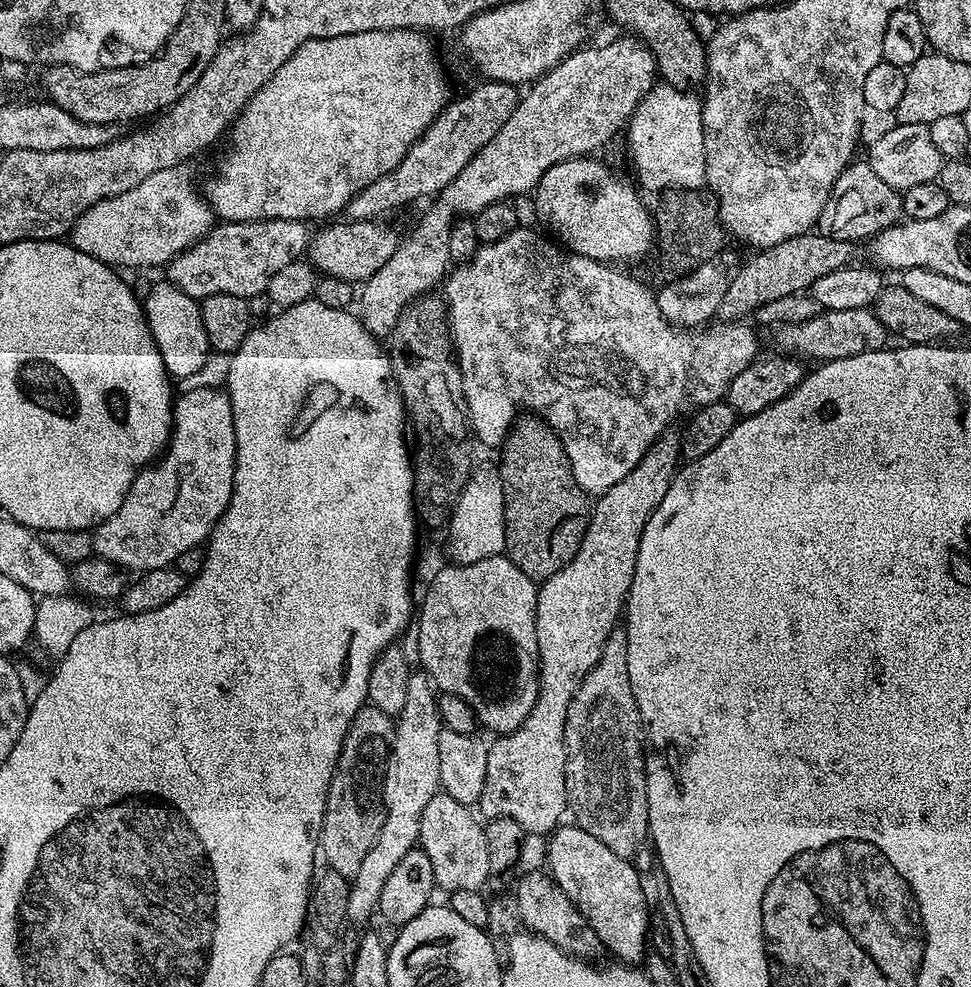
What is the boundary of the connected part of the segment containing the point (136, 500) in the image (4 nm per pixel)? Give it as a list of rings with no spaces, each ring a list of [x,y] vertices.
[[[181,391],[172,405],[172,434],[162,455],[134,478],[122,506],[92,532],[92,550],[129,573],[175,565],[186,550],[201,547],[232,497],[236,439],[227,391]]]

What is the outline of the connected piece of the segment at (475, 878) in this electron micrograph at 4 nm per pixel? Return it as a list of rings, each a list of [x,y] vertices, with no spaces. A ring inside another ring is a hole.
[[[437,792],[434,798],[430,798],[426,810],[422,810],[418,844],[426,858],[430,858],[430,866],[434,866],[437,889],[445,888],[448,894],[458,890],[479,892],[488,884],[490,854],[486,850],[484,824],[469,805],[450,798],[447,792]]]

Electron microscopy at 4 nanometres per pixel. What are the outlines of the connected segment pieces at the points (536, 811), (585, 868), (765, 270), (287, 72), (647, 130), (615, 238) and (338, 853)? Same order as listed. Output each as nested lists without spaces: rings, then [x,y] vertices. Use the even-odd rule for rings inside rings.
[[[669,430],[659,436],[642,462],[638,462],[638,466],[634,466],[634,470],[630,470],[630,474],[626,474],[622,482],[614,482],[610,490],[599,493],[597,500],[600,501],[592,504],[592,516],[588,519],[588,529],[578,546],[578,554],[574,554],[574,558],[566,566],[562,566],[558,574],[539,585],[536,593],[536,637],[540,659],[540,693],[534,702],[534,710],[530,710],[520,728],[497,735],[493,739],[496,741],[488,744],[486,786],[478,801],[481,817],[514,818],[514,822],[518,822],[525,833],[548,834],[561,823],[560,815],[563,812],[565,815],[568,808],[564,749],[566,710],[570,710],[570,702],[578,686],[582,686],[586,674],[590,674],[598,658],[602,658],[602,646],[606,646],[606,638],[621,623],[646,522],[650,522],[654,510],[660,505],[662,498],[666,498],[666,490],[670,490],[670,482],[676,477],[682,460],[680,436],[674,433],[675,431]]]
[[[560,826],[547,837],[546,868],[556,885],[578,906],[578,910],[590,922],[601,945],[613,952],[617,961],[629,966],[641,963],[644,951],[650,948],[650,896],[644,893],[644,884],[636,873],[633,861],[627,856],[614,854],[610,846],[602,846],[594,834],[569,826]]]
[[[813,230],[757,251],[737,270],[736,277],[733,275],[729,279],[718,313],[719,319],[724,322],[740,322],[751,317],[758,306],[774,302],[774,298],[786,298],[786,294],[795,292],[808,292],[818,278],[834,274],[834,270],[839,268],[849,267],[853,263],[852,248],[853,241],[821,236],[819,231]]]
[[[403,28],[403,29],[402,29],[402,30],[366,30],[366,31],[365,31],[365,32],[363,32],[363,33],[362,33],[362,34],[346,34],[346,35],[345,35],[345,36],[339,36],[339,37],[338,37],[338,38],[318,38],[318,39],[317,39],[317,40],[307,40],[307,42],[305,42],[305,43],[304,43],[304,44],[303,44],[303,45],[302,45],[302,46],[298,46],[298,50],[294,50],[294,54],[290,54],[290,58],[286,58],[286,62],[284,62],[284,63],[283,63],[283,64],[282,64],[282,66],[278,66],[278,70],[274,70],[274,74],[273,74],[273,75],[272,75],[272,77],[271,77],[271,78],[269,78],[269,79],[268,79],[268,81],[267,81],[267,82],[266,82],[266,83],[265,83],[265,84],[263,84],[263,86],[262,86],[262,87],[261,87],[261,88],[260,88],[260,89],[259,89],[259,90],[258,90],[258,91],[257,91],[257,92],[256,92],[256,93],[255,93],[255,94],[254,94],[254,98],[250,98],[250,102],[249,102],[249,103],[248,103],[248,105],[246,105],[246,107],[244,107],[244,108],[243,108],[243,110],[242,110],[242,111],[240,111],[240,114],[239,114],[239,116],[237,116],[237,117],[236,117],[236,119],[235,119],[235,120],[233,120],[233,122],[232,122],[232,127],[231,127],[231,129],[230,129],[230,137],[231,137],[231,136],[232,136],[232,141],[230,141],[230,142],[229,142],[229,144],[228,144],[228,153],[226,153],[226,154],[225,154],[225,156],[224,156],[224,161],[222,161],[222,162],[221,162],[221,164],[220,164],[220,165],[218,165],[218,166],[217,166],[217,168],[216,168],[216,176],[212,176],[212,177],[210,177],[210,178],[209,178],[209,180],[208,180],[208,192],[207,192],[207,188],[206,188],[206,199],[207,199],[207,201],[208,201],[208,203],[209,203],[209,204],[211,204],[211,206],[212,206],[212,211],[213,211],[213,213],[215,213],[215,215],[216,215],[216,216],[217,216],[217,217],[219,217],[219,219],[220,219],[220,220],[221,220],[221,221],[224,221],[224,222],[231,222],[231,223],[233,223],[233,224],[237,224],[237,223],[238,223],[238,222],[250,222],[250,221],[251,221],[251,220],[303,220],[303,221],[305,221],[305,222],[308,222],[308,221],[312,221],[312,220],[324,220],[324,219],[325,219],[325,220],[324,220],[324,221],[327,221],[327,220],[328,220],[328,219],[329,219],[329,218],[332,218],[332,217],[328,217],[328,218],[327,218],[327,216],[332,216],[332,215],[334,215],[334,214],[335,214],[335,212],[340,212],[340,213],[343,213],[343,212],[344,212],[344,211],[345,211],[345,209],[347,209],[347,207],[348,207],[348,203],[349,203],[349,202],[351,202],[351,200],[352,200],[352,199],[354,199],[354,198],[355,198],[355,196],[356,196],[356,195],[357,195],[357,194],[358,194],[358,193],[359,193],[359,192],[361,192],[361,191],[362,191],[362,190],[366,190],[366,186],[370,186],[370,182],[374,182],[374,181],[375,181],[375,180],[376,180],[376,179],[378,179],[378,178],[379,178],[379,177],[380,177],[380,176],[384,176],[384,175],[386,175],[386,173],[388,173],[388,172],[392,172],[392,171],[393,171],[393,170],[395,170],[395,168],[396,168],[396,167],[397,167],[397,166],[398,166],[398,162],[402,162],[402,158],[406,158],[406,154],[407,154],[407,153],[408,153],[408,151],[409,151],[409,150],[410,150],[410,146],[414,146],[414,145],[415,145],[415,144],[416,144],[416,140],[417,140],[417,138],[418,138],[418,137],[420,137],[420,135],[421,135],[421,134],[422,134],[422,133],[423,133],[423,132],[424,132],[424,131],[426,131],[426,129],[427,129],[427,128],[429,128],[429,127],[430,127],[430,126],[431,126],[431,124],[432,124],[432,123],[434,123],[434,121],[436,121],[436,119],[437,119],[437,118],[438,118],[438,114],[439,114],[439,113],[440,113],[440,112],[442,112],[442,111],[444,111],[444,109],[445,109],[445,108],[447,108],[447,107],[448,107],[448,105],[449,105],[449,103],[450,103],[450,95],[449,95],[449,96],[448,96],[448,80],[447,80],[447,78],[446,78],[446,77],[444,77],[444,72],[443,72],[443,70],[442,70],[442,69],[440,69],[440,60],[439,60],[439,58],[438,58],[438,57],[436,57],[436,52],[435,52],[435,50],[434,50],[434,49],[432,49],[432,44],[431,44],[431,42],[430,42],[430,41],[428,41],[428,40],[427,40],[427,38],[426,38],[426,37],[424,37],[424,36],[427,36],[427,35],[425,35],[425,33],[424,33],[424,32],[423,32],[423,31],[420,31],[420,30],[417,30],[417,29],[414,29],[414,28]]]
[[[657,82],[642,98],[626,125],[628,148],[632,151],[635,179],[645,193],[659,194],[670,188],[704,188],[706,184],[706,142],[699,95]]]
[[[591,155],[576,156],[573,160],[558,162],[542,174],[536,184],[536,212],[540,220],[553,232],[551,235],[568,252],[576,252],[591,260],[601,262],[620,262],[616,260],[640,260],[648,251],[654,248],[654,216],[644,205],[645,197],[638,191],[637,185],[631,179],[619,176],[612,168],[607,168],[600,160],[592,160]]]
[[[371,706],[360,708],[346,734],[340,761],[332,775],[318,848],[326,863],[338,870],[338,874],[349,878],[358,874],[366,854],[370,854],[370,846],[374,846],[378,838],[378,830],[382,830],[384,770],[388,766],[393,735],[393,717]]]

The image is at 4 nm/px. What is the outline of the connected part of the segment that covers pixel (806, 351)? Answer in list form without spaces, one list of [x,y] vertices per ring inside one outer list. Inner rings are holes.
[[[872,308],[858,310],[822,310],[814,318],[797,324],[777,324],[771,329],[770,336],[776,343],[775,351],[794,357],[807,358],[812,362],[854,358],[854,354],[876,352],[889,343],[890,333],[874,315]]]

